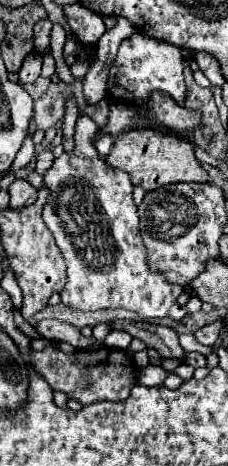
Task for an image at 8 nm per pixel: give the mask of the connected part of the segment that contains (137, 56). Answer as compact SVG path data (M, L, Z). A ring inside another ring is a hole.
M134 32L132 38L121 43L113 66L110 68L108 94L114 100L126 100L142 108L146 100L152 96L152 92L160 90L168 94L172 100L176 100L180 106L184 106L188 90L184 84L182 70L184 70L184 52L180 48L166 42L158 42L156 38L150 38L146 34Z

